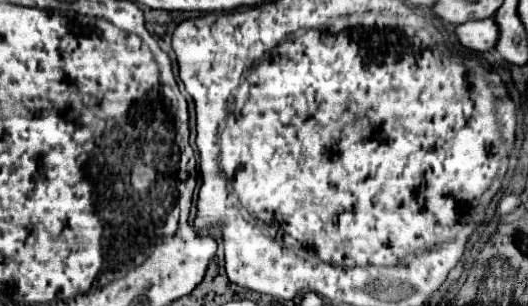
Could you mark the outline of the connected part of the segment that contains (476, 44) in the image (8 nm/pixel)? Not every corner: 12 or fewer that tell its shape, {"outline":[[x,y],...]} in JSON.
{"outline":[[493,18],[469,20],[455,28],[459,44],[489,52],[499,38]]}

